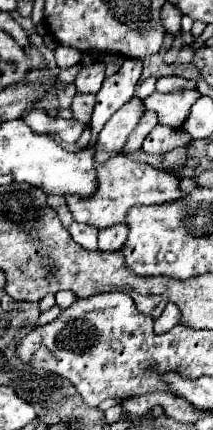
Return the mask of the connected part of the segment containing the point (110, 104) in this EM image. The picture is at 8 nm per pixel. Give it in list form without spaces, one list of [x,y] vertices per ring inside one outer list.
[[[126,59],[118,73],[104,79],[102,89],[96,93],[96,109],[90,121],[92,137],[98,137],[106,121],[134,97],[134,87],[142,75],[142,61]]]

